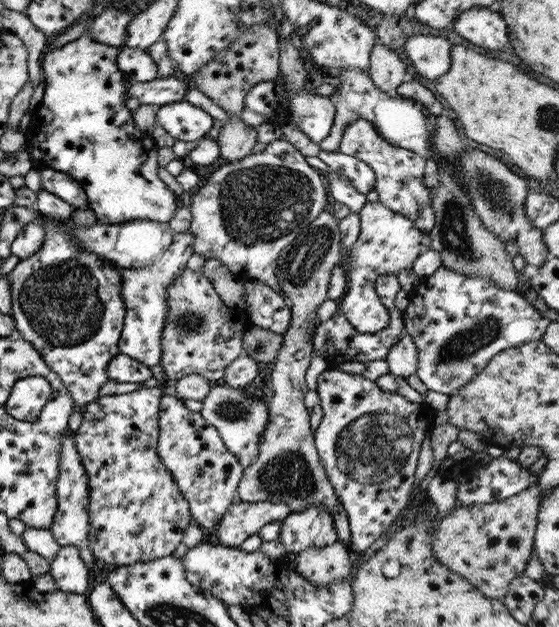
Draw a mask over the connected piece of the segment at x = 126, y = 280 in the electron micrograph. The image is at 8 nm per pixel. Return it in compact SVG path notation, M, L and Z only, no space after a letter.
M187 230L179 234L174 233L167 251L158 255L153 263L143 269L119 268L115 267L113 262L109 262L111 268L121 276L120 298L125 308L123 326L118 340L119 354L127 355L145 367L158 364L161 354L161 328L167 314L166 288L186 269L186 262L192 254L193 235Z

